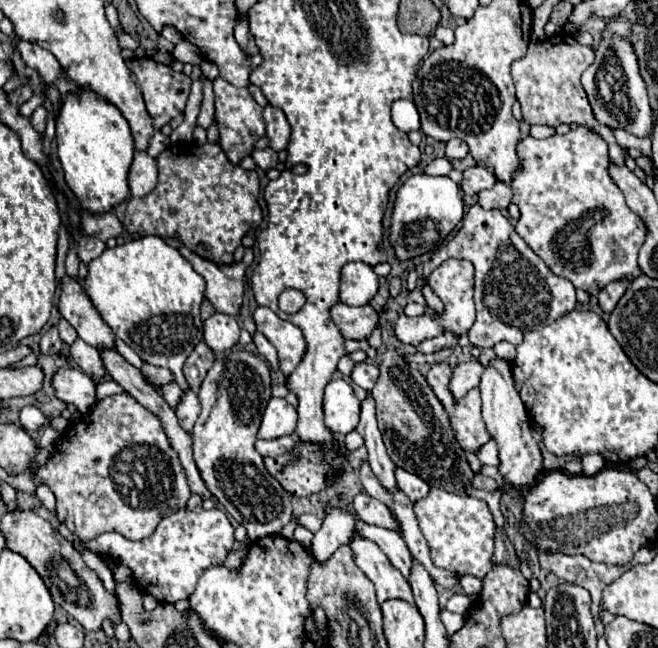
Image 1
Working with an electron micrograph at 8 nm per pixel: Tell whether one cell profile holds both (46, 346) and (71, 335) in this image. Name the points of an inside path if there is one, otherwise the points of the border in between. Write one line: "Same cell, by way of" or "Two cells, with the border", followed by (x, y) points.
Two cells, with the border (58, 326), (59, 336), (61, 337), (61, 340), (64, 343)

